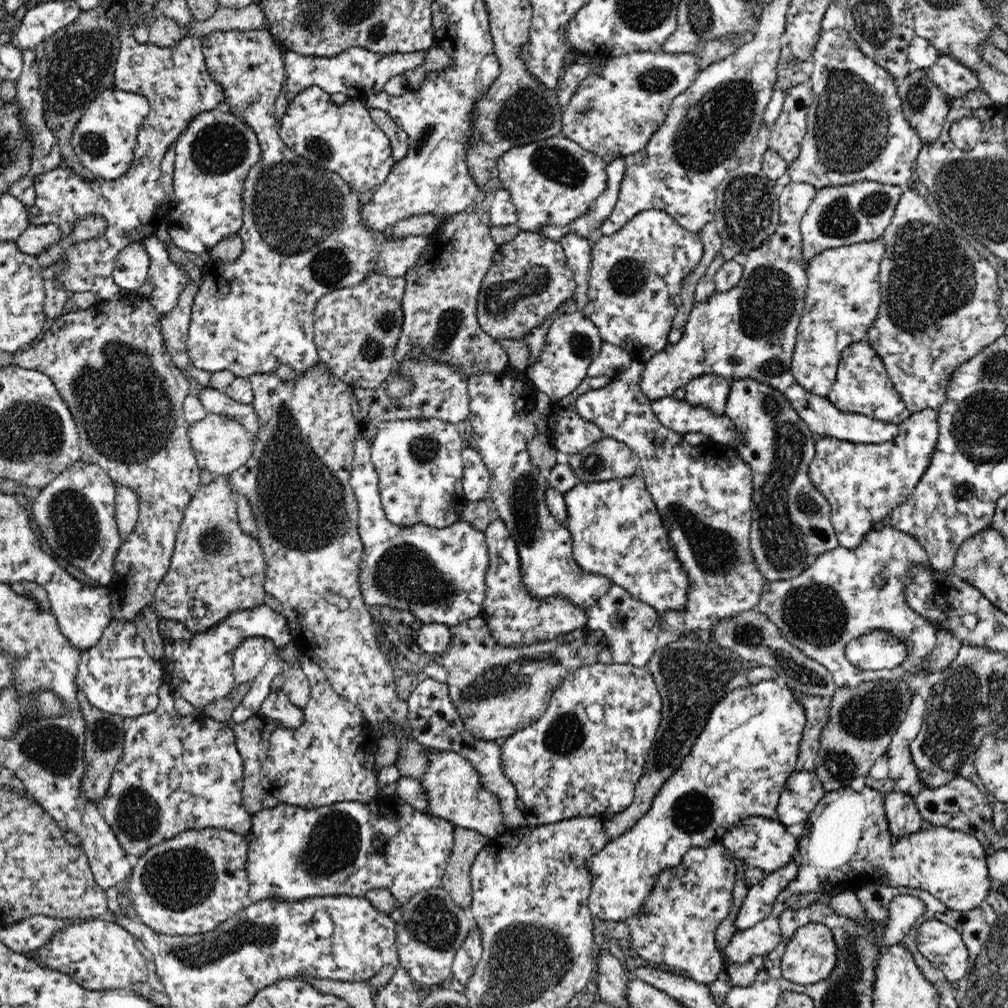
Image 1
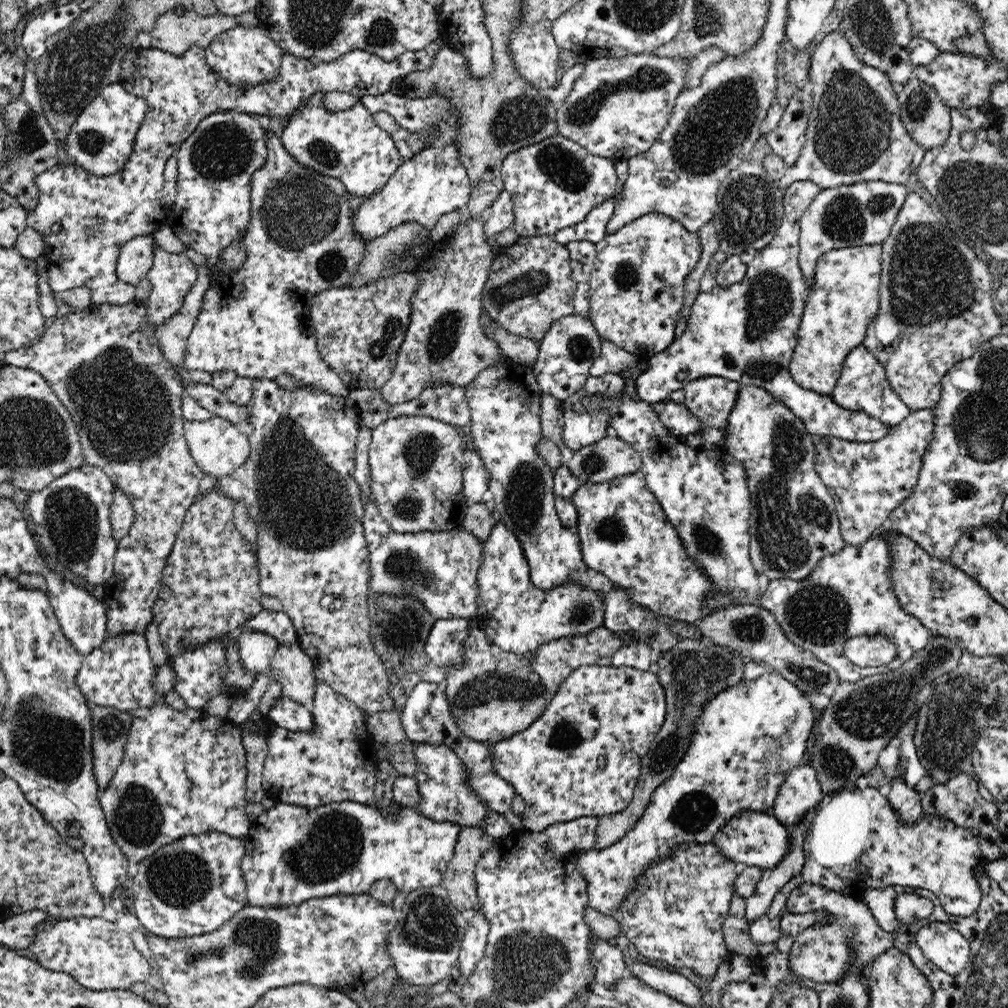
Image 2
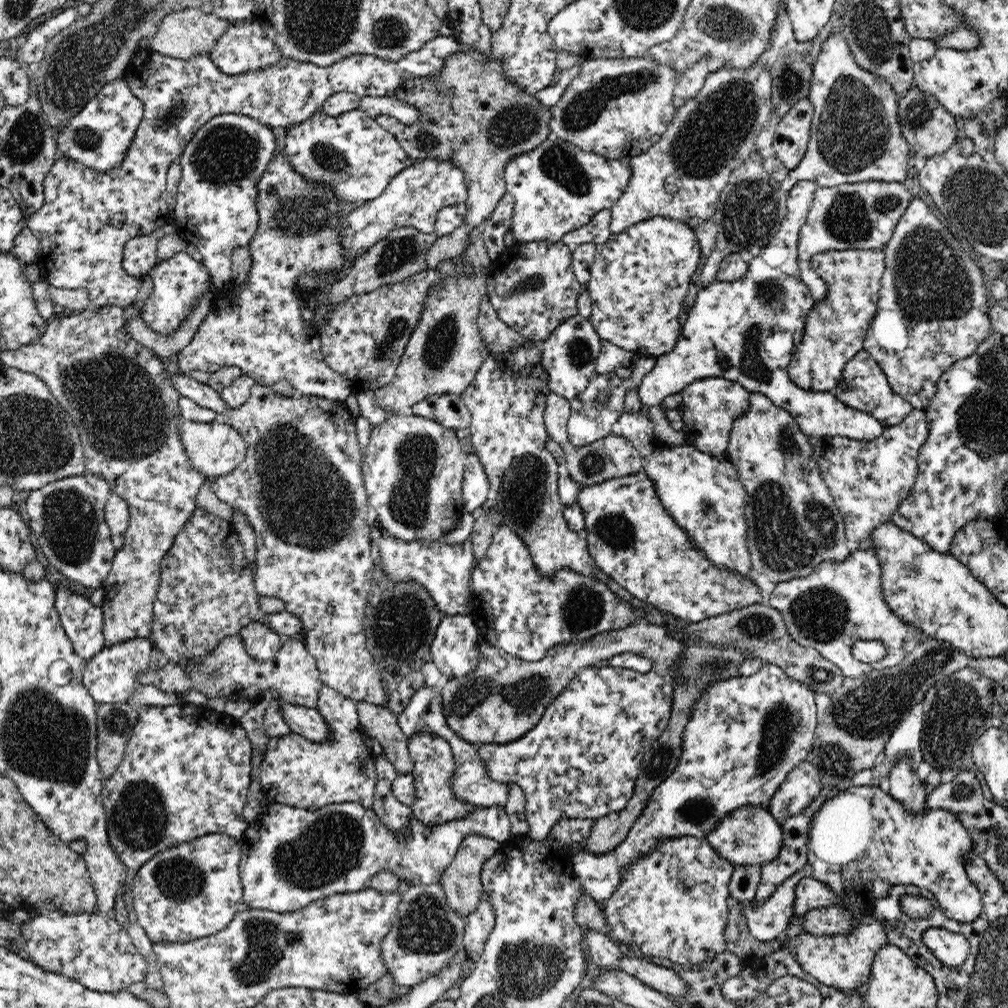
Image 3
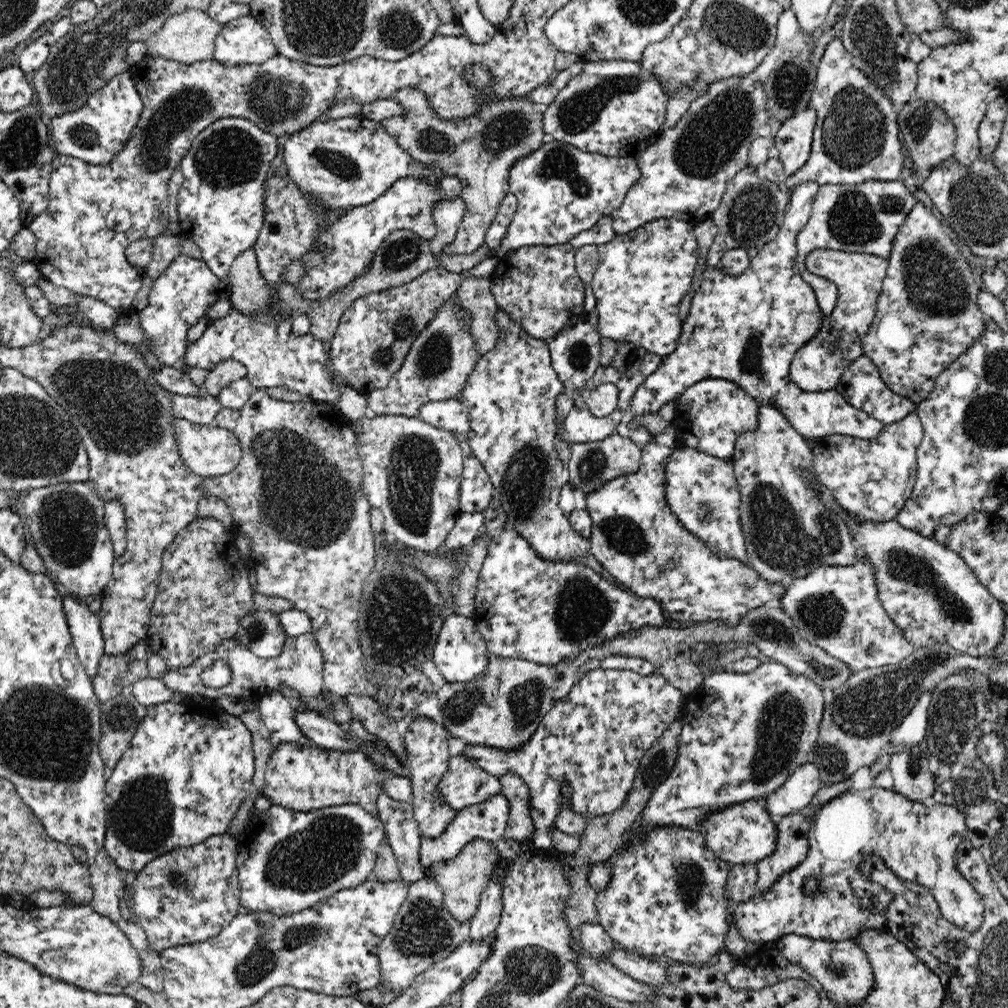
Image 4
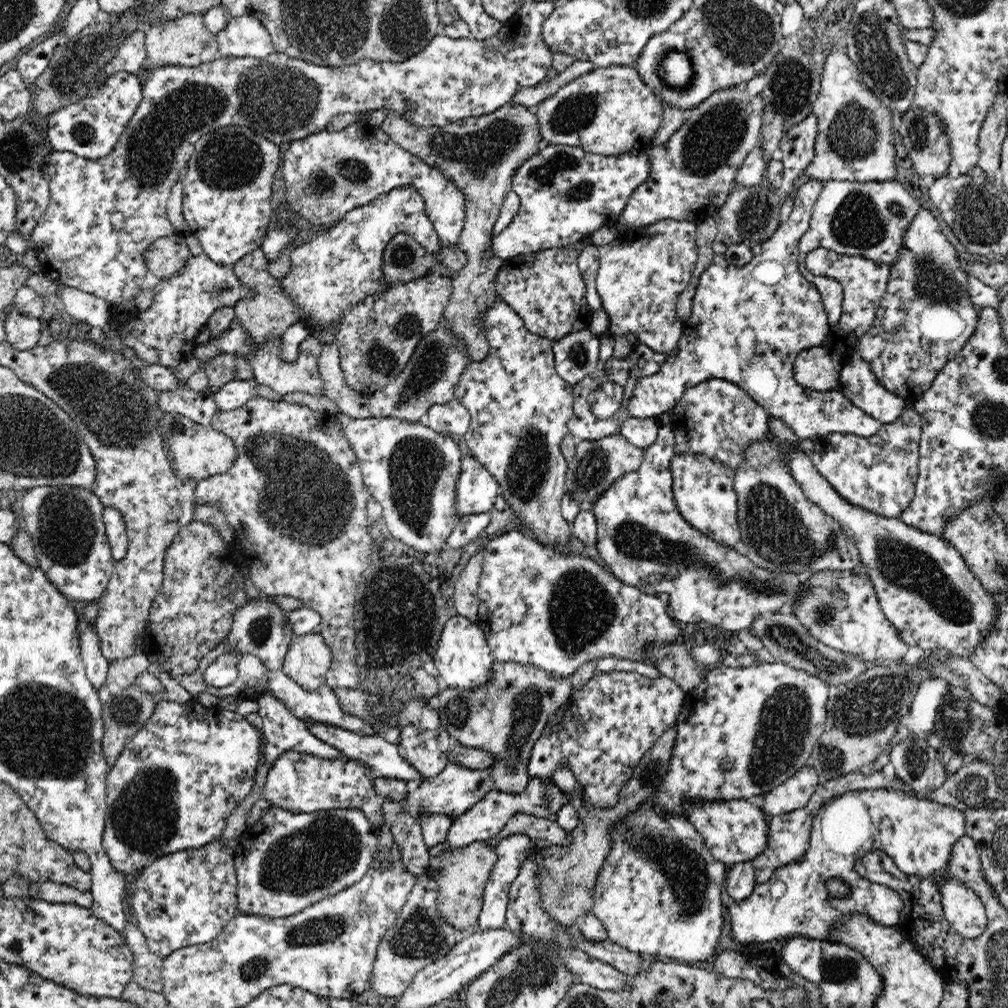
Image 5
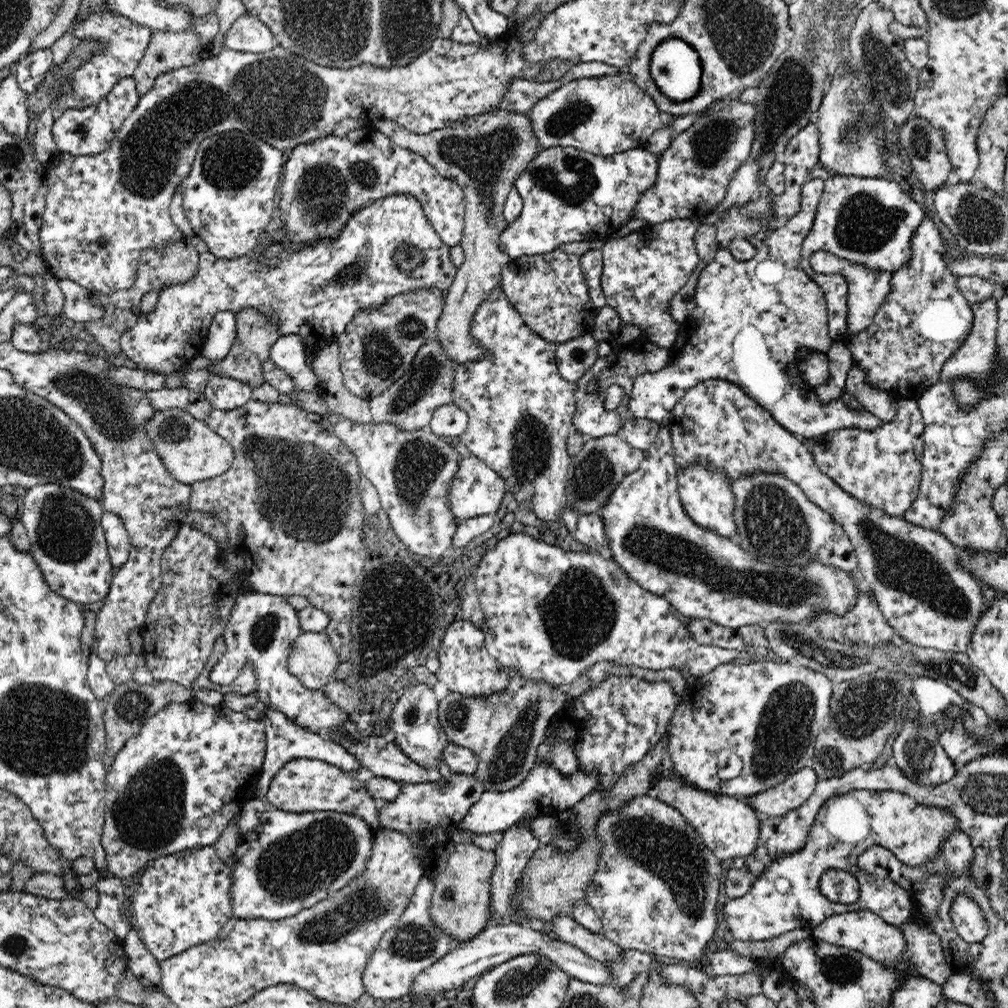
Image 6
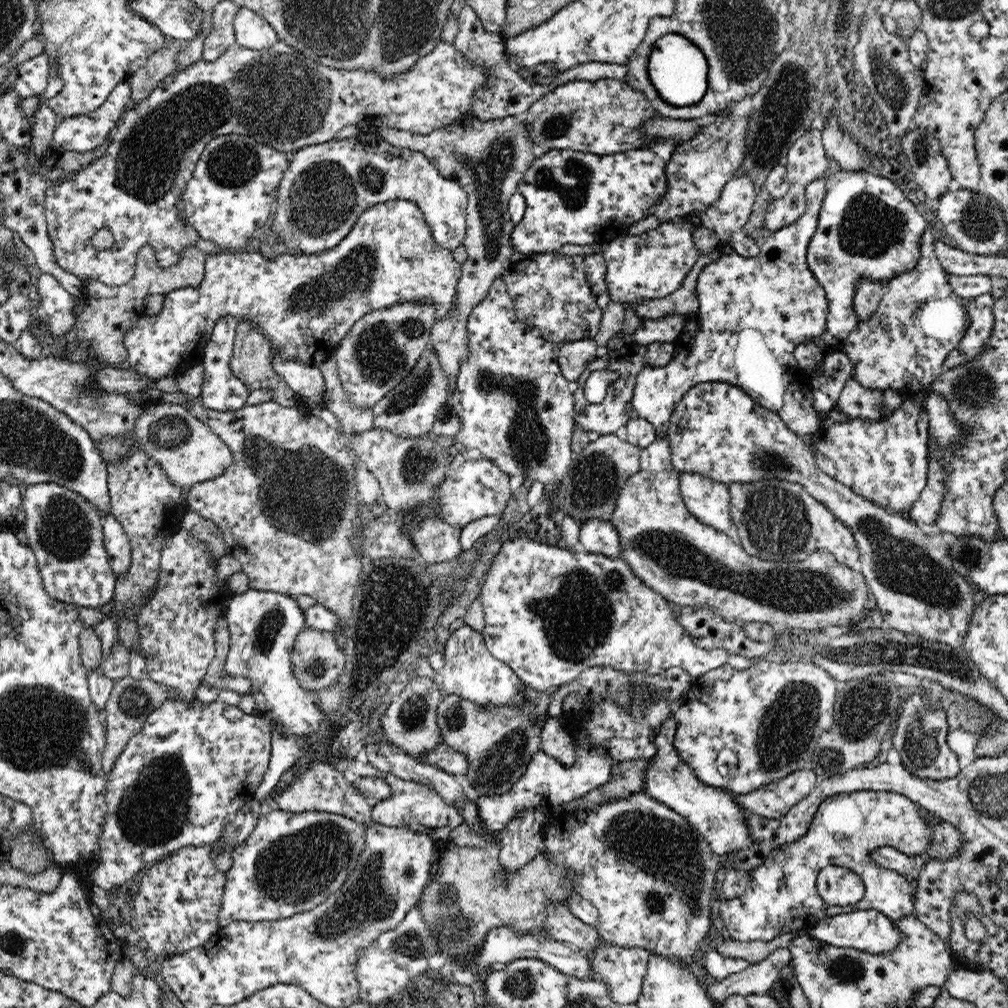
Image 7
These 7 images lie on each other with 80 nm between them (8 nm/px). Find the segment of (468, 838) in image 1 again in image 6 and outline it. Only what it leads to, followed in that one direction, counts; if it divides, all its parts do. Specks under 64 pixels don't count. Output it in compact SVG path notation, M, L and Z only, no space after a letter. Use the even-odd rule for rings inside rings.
M451 840L432 847L424 858L424 873L436 884L432 896L430 915L434 923L448 935L453 936L457 942L464 942L472 936L482 933L489 926L491 877L495 870L495 851L487 851L478 847L476 843L454 843Z

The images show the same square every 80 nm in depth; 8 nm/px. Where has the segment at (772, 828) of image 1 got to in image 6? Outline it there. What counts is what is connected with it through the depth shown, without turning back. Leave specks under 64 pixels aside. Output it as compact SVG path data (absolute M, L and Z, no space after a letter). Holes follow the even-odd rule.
M670 770L660 775L653 786L660 790L659 799L682 814L718 859L736 861L754 854L759 841L762 816L746 800L696 789L682 781L678 775L672 777Z

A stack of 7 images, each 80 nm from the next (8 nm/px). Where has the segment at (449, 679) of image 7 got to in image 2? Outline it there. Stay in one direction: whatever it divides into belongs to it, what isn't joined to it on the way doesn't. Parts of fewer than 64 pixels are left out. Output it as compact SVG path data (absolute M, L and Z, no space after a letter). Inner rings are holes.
M438 619L434 621L424 649L432 663L447 668L464 660L464 638L468 636L468 619Z

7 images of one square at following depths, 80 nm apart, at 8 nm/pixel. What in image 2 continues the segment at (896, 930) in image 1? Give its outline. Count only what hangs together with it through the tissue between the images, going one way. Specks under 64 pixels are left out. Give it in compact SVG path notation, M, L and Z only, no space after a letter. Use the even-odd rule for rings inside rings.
M804 884L792 891L786 903L788 911L805 912L812 910L828 910L836 916L836 924L812 923L809 928L802 930L800 935L794 938L790 950L788 950L788 973L796 982L809 981L814 983L838 982L848 968L850 951L846 940L853 942L855 946L855 966L869 969L873 959L879 954L894 947L894 933L888 933L880 929L866 903L858 901L849 895L842 895L823 888ZM898 893L894 901L894 915L899 926L908 926L918 920L928 918L934 910L934 903L924 898L919 893L902 894Z

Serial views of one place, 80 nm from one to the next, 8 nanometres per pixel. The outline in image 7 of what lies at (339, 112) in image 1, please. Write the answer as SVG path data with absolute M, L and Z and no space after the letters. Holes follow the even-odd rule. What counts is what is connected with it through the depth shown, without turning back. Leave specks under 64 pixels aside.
M365 130L346 140L330 138L328 142L296 150L280 181L276 197L274 208L276 216L273 222L275 233L272 238L280 239L290 251L316 254L334 248L352 230L356 218L366 208L378 202L388 202L398 198L415 202L420 207L435 242L442 248L455 250L457 246L462 245L465 238L468 197L460 183L456 179L441 176L425 154L394 146L377 133Z

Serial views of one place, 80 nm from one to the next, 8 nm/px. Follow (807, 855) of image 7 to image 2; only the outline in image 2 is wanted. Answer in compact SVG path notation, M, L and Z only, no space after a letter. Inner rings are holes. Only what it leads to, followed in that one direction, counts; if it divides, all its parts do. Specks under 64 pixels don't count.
M855 786L844 787L840 790L836 790L832 793L827 794L823 799L815 806L814 818L812 818L812 823L807 828L806 836L804 836L803 844L803 855L805 856L805 864L801 874L792 878L781 892L774 898L774 901L768 909L768 914L762 916L760 920L752 922L749 924L749 936L752 939L752 943L756 945L767 945L770 943L776 944L777 940L781 937L781 919L787 914L788 911L786 908L786 903L788 901L789 895L796 888L804 886L804 884L812 884L813 886L822 886L823 888L828 888L828 890L836 893L841 893L842 895L849 895L858 901L863 901L863 893L867 890L872 889L882 889L892 886L893 888L902 888L902 887L911 887L916 890L923 890L930 892L937 897L937 902L939 907L943 908L948 914L954 916L973 916L978 910L979 904L983 898L982 887L980 887L980 881L978 881L978 874L980 870L985 870L984 864L986 861L983 858L981 848L978 842L978 839L972 834L968 829L958 827L950 819L944 817L924 817L920 818L917 823L913 825L900 825L896 815L894 815L894 810L890 809L890 803L888 803L887 797L882 796L877 788L866 787L864 790L857 789Z

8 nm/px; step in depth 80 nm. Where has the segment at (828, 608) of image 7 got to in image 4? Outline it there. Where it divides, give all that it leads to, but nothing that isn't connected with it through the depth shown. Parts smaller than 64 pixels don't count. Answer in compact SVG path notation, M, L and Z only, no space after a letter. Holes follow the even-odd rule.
M671 423L662 434L642 446L644 459L636 472L613 478L585 494L585 510L592 520L588 538L590 551L615 580L635 595L660 603L666 615L684 622L723 620L726 624L736 624L748 610L774 605L784 594L784 584L768 582L758 576L750 564L744 565L738 559L716 557L702 539L690 533L678 521L664 497L664 462L678 447L675 440L675 427Z

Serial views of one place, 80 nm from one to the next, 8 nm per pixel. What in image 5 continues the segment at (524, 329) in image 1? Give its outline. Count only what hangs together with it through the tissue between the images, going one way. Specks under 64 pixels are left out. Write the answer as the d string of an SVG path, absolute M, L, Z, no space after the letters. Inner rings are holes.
M564 245L503 259L495 278L498 300L510 306L531 333L551 341L588 328L593 310L588 307L587 286L578 268L578 256L573 245Z

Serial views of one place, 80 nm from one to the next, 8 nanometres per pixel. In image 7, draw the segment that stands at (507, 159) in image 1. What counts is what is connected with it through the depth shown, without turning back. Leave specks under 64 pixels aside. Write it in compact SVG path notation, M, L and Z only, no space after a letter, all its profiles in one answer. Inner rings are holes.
M552 149L545 152L541 157L538 157L532 162L528 171L522 177L522 180L518 182L518 191L524 197L526 201L526 208L524 210L524 216L522 220L516 223L512 228L512 234L510 234L510 245L512 245L512 251L516 253L522 253L524 256L533 256L538 253L554 253L559 251L565 244L594 244L594 242L606 245L611 242L612 239L617 237L623 237L626 235L626 230L630 224L642 220L642 218L648 217L650 212L650 206L666 192L666 174L665 165L666 161L658 157L652 149L634 149L625 153L616 153L611 155L598 156L597 154L590 154L586 152L578 152L577 150L556 150Z

